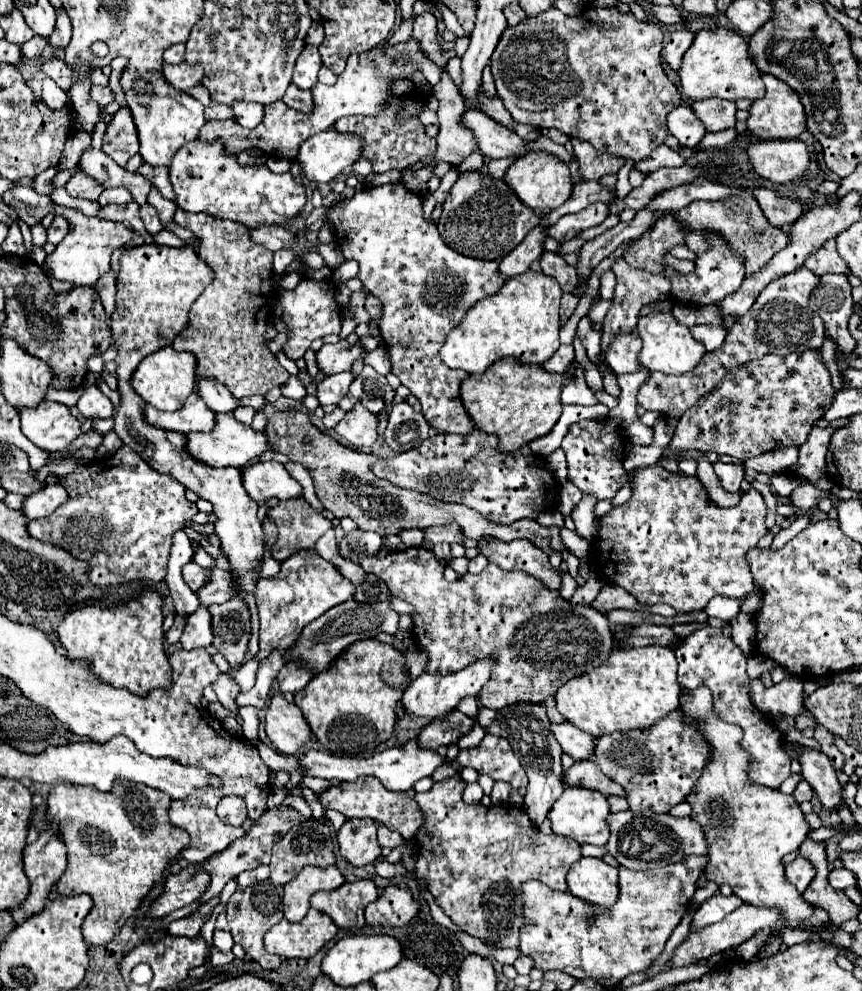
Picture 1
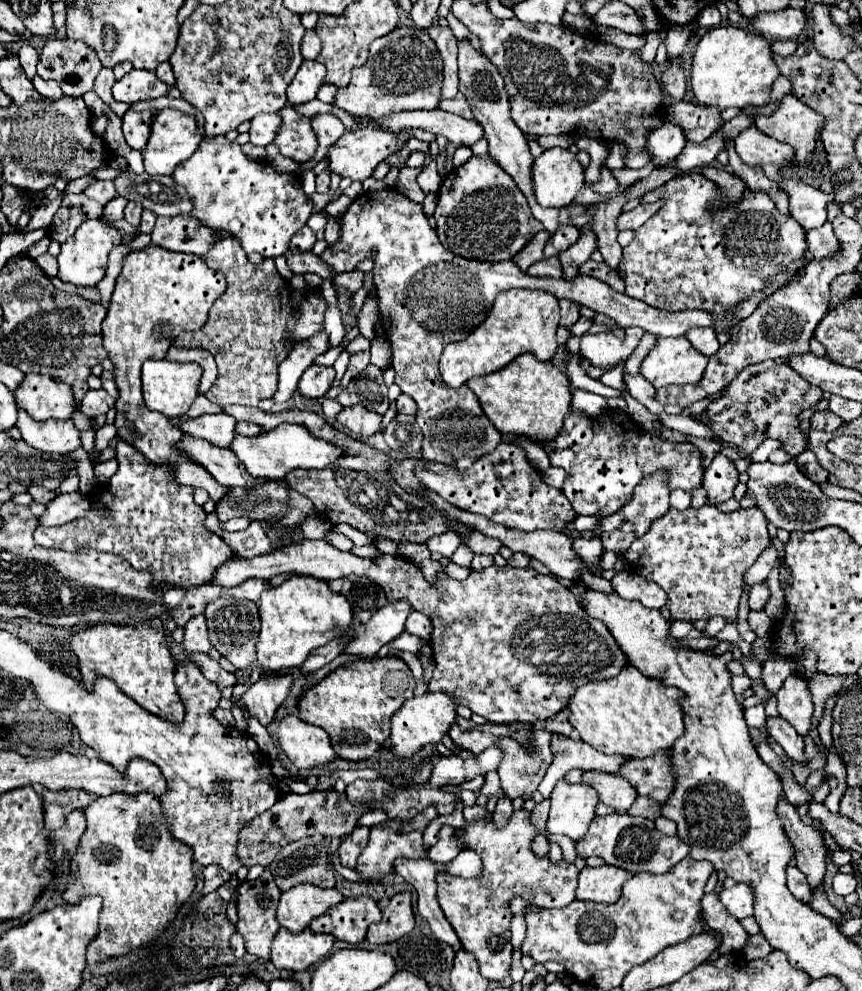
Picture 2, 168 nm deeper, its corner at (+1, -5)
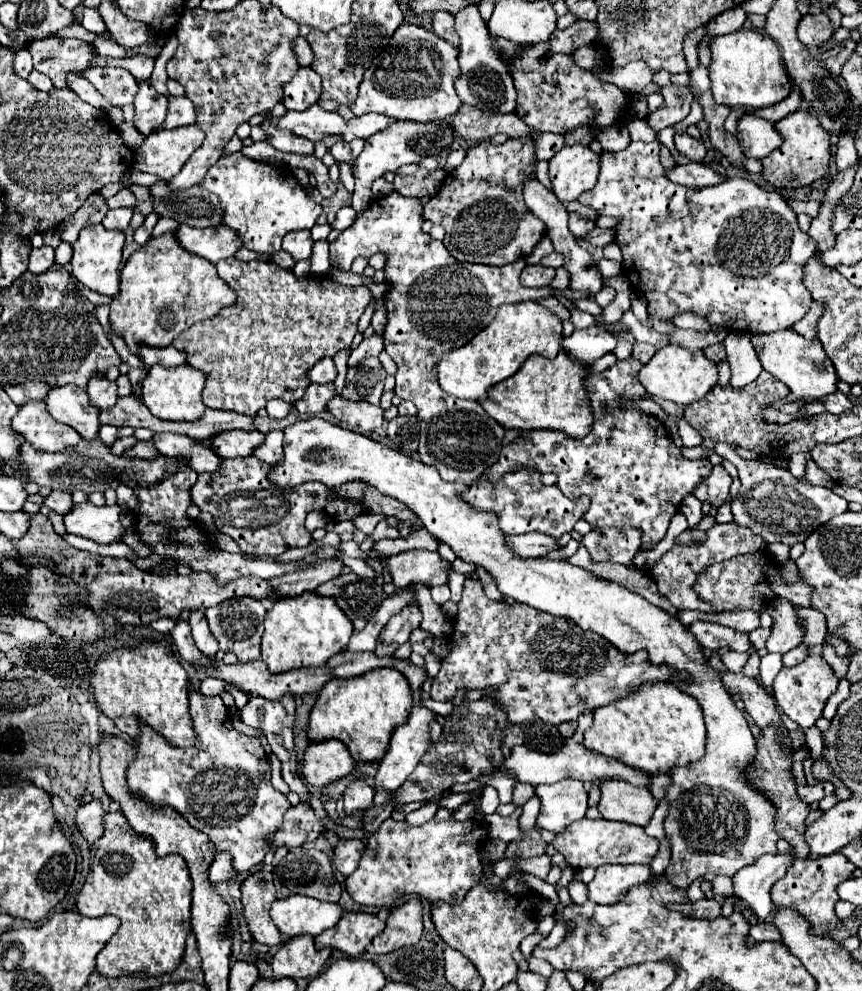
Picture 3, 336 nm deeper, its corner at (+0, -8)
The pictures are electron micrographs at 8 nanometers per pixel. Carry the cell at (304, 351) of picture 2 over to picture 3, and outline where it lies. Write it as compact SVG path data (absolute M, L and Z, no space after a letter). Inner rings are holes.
M274 398L274 400L270 400L268 404L266 404L266 410L268 410L268 416L270 418L284 418L288 412L290 412L290 404L288 402L284 402L284 400L280 400L280 398Z

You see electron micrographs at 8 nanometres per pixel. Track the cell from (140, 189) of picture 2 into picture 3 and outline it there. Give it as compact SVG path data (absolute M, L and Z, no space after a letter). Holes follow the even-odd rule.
M158 180L150 186L150 198L154 204L154 212L160 218L172 218L192 228L218 226L222 220L218 198L214 198L214 194L204 190L202 186L174 192L168 188L168 182Z

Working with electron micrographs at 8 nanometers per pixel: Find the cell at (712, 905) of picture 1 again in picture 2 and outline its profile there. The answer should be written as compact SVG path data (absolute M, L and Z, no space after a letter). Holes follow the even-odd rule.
M737 883L731 889L721 891L721 901L735 919L753 917L753 887L747 883Z

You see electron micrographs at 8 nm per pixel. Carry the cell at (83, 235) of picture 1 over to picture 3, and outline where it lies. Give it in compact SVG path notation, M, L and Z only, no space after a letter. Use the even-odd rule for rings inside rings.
M102 224L86 226L80 230L78 240L72 244L74 254L72 254L72 260L68 264L68 270L86 288L90 288L98 294L116 296L120 290L118 266L122 260L122 246L124 246L124 234L120 230L106 230Z

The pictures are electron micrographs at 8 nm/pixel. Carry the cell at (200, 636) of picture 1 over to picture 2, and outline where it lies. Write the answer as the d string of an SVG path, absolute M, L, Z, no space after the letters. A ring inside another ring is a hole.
M195 615L189 619L185 625L185 639L183 639L183 649L189 653L207 653L213 645L209 643L207 637L207 625L205 625L205 615Z

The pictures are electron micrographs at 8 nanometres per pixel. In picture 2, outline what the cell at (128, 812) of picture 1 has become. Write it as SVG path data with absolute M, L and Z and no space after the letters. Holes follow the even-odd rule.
M115 793L99 797L87 807L85 817L87 831L73 857L71 881L63 899L71 905L91 895L103 899L99 935L87 949L87 963L93 965L157 941L175 919L179 907L191 897L195 875L191 871L193 851L169 835L155 795Z

